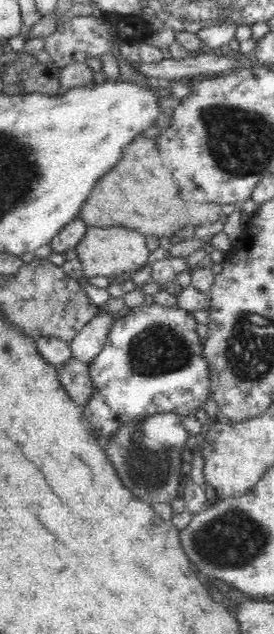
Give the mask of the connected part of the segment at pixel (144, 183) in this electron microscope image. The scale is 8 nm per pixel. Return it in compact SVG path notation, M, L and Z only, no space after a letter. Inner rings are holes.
M141 137L132 144L123 155L123 159L113 167L113 171L101 177L89 199L83 203L79 217L87 225L101 228L117 226L137 230L141 235L149 237L167 237L172 239L185 227L207 227L219 221L223 204L199 203L183 200L179 184L175 182L173 174L163 164L159 143L148 137Z

